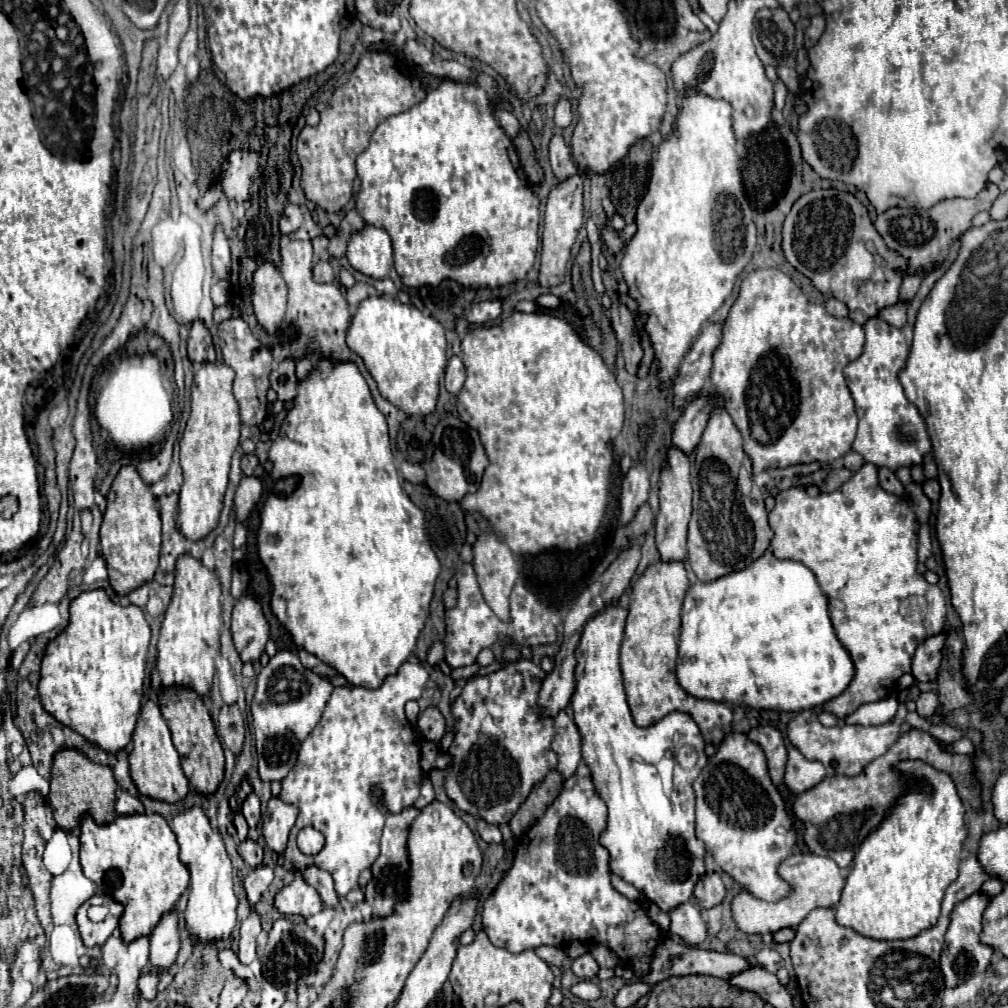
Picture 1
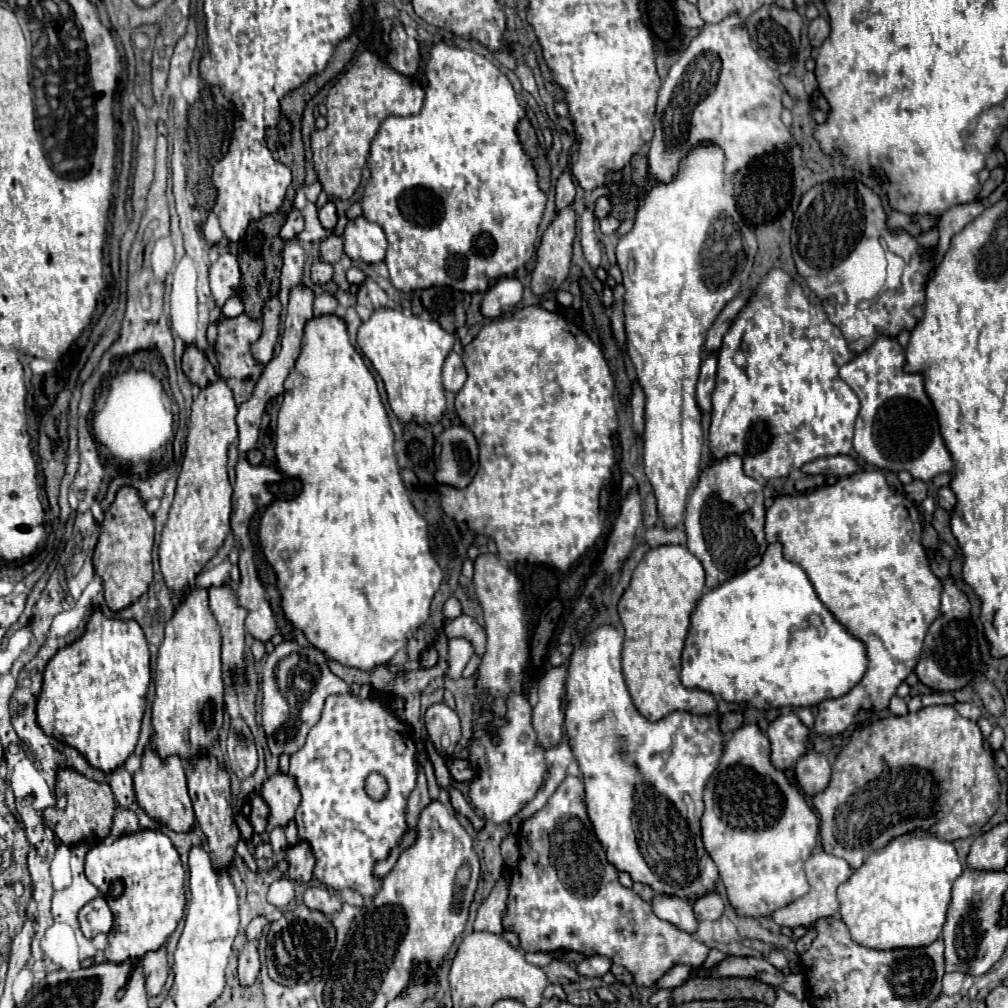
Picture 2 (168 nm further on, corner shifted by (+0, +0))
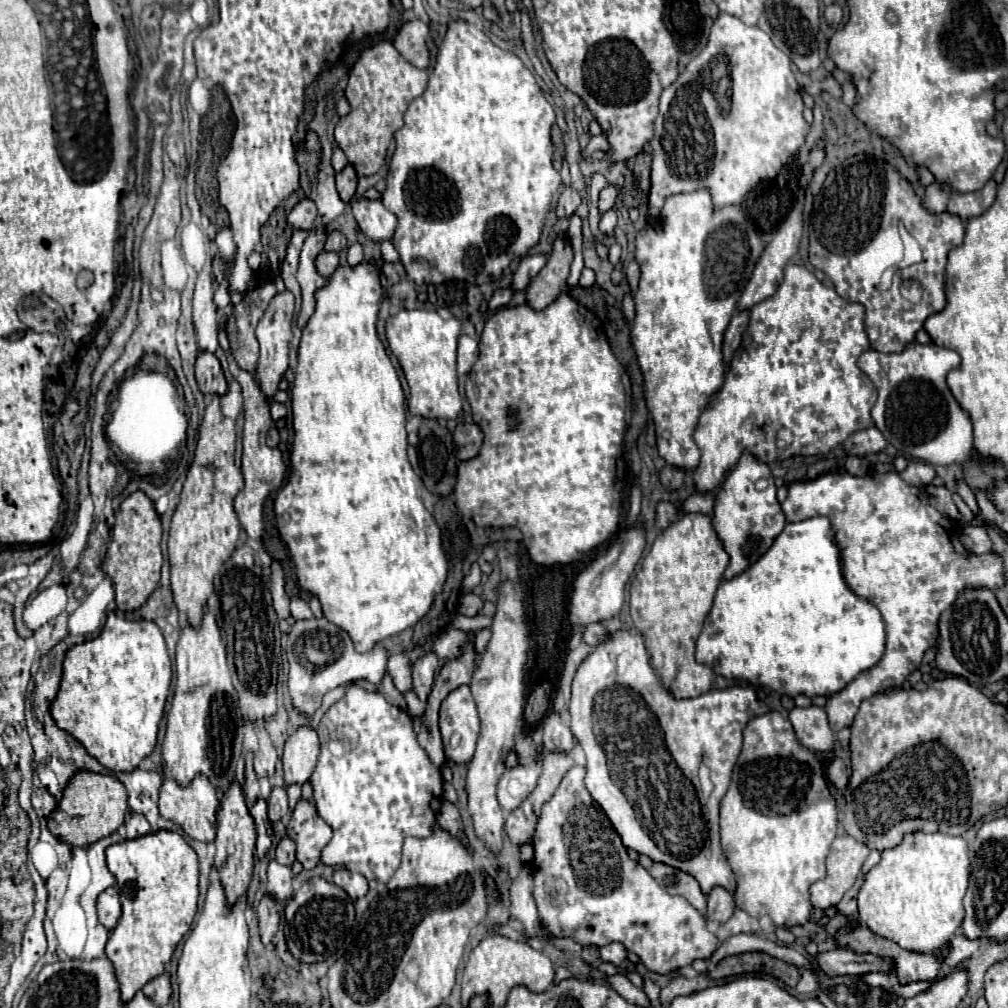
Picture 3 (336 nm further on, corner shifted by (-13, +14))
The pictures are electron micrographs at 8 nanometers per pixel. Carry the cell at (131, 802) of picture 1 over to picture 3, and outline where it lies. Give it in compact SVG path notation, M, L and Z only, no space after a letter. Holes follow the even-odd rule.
M127 812L125 828L127 828L127 838L137 838L137 836L151 832L147 818L143 814L137 814L137 812Z

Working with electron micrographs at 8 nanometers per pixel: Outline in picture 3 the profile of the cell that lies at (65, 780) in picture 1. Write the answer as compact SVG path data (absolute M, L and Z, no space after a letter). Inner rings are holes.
M81 770L77 774L73 774L73 778L67 782L59 806L51 812L49 830L51 830L51 834L59 836L67 844L85 848L85 846L113 834L123 824L127 810L129 810L127 790L115 776Z

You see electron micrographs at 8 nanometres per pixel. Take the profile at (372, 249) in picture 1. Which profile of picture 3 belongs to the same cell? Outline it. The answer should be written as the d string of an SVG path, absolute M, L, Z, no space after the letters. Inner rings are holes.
M355 200L351 202L353 216L365 236L375 242L391 240L397 218L381 204L381 200Z

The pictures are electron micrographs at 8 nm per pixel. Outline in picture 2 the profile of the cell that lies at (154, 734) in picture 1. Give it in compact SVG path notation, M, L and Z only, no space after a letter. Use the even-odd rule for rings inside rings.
M148 746L142 756L142 772L134 774L134 788L136 788L138 804L152 820L162 822L166 828L174 832L190 832L196 826L192 802L186 788L184 764L178 756L172 756L172 760L160 760L156 752L152 752L152 748Z

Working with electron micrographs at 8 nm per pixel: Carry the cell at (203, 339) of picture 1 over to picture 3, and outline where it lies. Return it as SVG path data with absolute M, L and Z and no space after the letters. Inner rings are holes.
M199 352L197 362L195 362L195 378L203 394L225 394L227 392L227 382L221 370L221 364L215 354L209 352Z

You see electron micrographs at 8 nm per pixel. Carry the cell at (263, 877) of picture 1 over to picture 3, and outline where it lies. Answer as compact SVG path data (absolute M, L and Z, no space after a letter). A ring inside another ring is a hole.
M271 860L267 876L267 894L273 894L277 902L285 902L293 896L293 874L289 866L281 866L277 860Z

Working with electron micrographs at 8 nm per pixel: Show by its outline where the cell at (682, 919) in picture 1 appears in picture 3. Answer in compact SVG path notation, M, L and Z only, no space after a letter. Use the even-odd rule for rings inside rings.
M655 862L649 872L669 894L683 896L693 908L697 908L701 914L705 914L707 900L705 900L701 888L693 876L689 876L681 870L675 870L667 864L659 864L659 862Z

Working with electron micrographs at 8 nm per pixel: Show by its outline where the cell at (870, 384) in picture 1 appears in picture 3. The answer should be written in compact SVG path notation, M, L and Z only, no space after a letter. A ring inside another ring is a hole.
M911 342L903 352L883 354L867 350L859 356L857 366L877 386L879 398L871 410L873 424L885 434L899 452L925 460L933 466L963 464L973 450L973 428L965 410L957 404L947 388L945 376L961 362L959 354L935 344Z

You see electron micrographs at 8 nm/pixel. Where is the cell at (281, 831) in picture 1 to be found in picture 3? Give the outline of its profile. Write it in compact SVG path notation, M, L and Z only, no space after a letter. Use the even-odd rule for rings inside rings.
M303 726L297 732L293 732L285 742L285 752L281 758L285 786L293 784L301 786L309 782L317 764L317 756L319 756L317 732L311 730L309 726Z

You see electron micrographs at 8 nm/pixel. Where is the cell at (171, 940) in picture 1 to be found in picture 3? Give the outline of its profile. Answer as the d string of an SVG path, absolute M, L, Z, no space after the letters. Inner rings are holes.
M163 972L161 976L149 980L145 986L143 986L143 992L159 1006L167 1004L169 996L171 996L171 980L169 980L169 974Z

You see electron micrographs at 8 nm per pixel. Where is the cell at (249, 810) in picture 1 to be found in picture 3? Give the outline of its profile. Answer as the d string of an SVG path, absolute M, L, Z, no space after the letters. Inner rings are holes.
M275 786L271 790L271 796L267 800L267 806L269 806L269 820L271 822L277 822L281 820L283 816L289 814L289 804L287 804L287 792L283 786Z

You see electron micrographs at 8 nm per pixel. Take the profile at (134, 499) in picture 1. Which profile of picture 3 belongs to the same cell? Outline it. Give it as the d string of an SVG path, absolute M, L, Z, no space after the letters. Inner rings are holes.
M137 490L131 496L127 496L117 510L117 520L111 530L111 544L103 560L103 570L113 580L117 608L119 610L139 608L159 584L161 566L163 566L161 518L155 512L155 506L149 500L149 496Z

